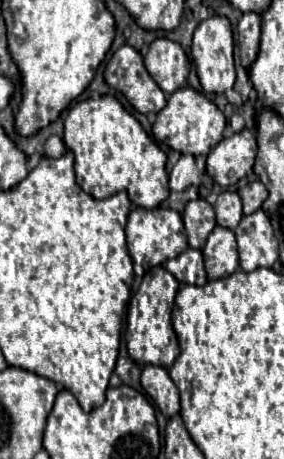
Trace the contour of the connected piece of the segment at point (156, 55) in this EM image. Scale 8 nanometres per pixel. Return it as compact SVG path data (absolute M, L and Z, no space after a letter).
M156 38L144 56L144 64L164 94L186 86L190 64L180 44L168 38Z

